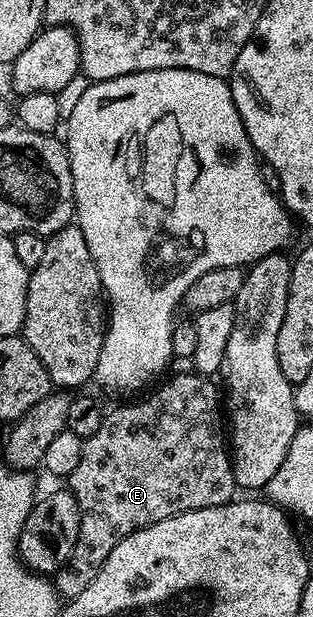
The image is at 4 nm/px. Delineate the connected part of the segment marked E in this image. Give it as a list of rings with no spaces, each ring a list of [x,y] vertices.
[[[195,372],[180,373],[171,378],[171,381],[163,380],[163,385],[151,397],[135,405],[122,405],[111,413],[109,410],[102,418],[100,431],[83,440],[80,463],[68,478],[70,494],[76,503],[80,503],[80,535],[69,561],[53,574],[52,580],[59,598],[75,597],[88,588],[88,583],[100,575],[104,559],[112,555],[112,547],[137,529],[193,509],[227,505],[235,496],[228,433],[224,428],[224,405],[218,402],[219,386],[214,386],[211,378]]]

